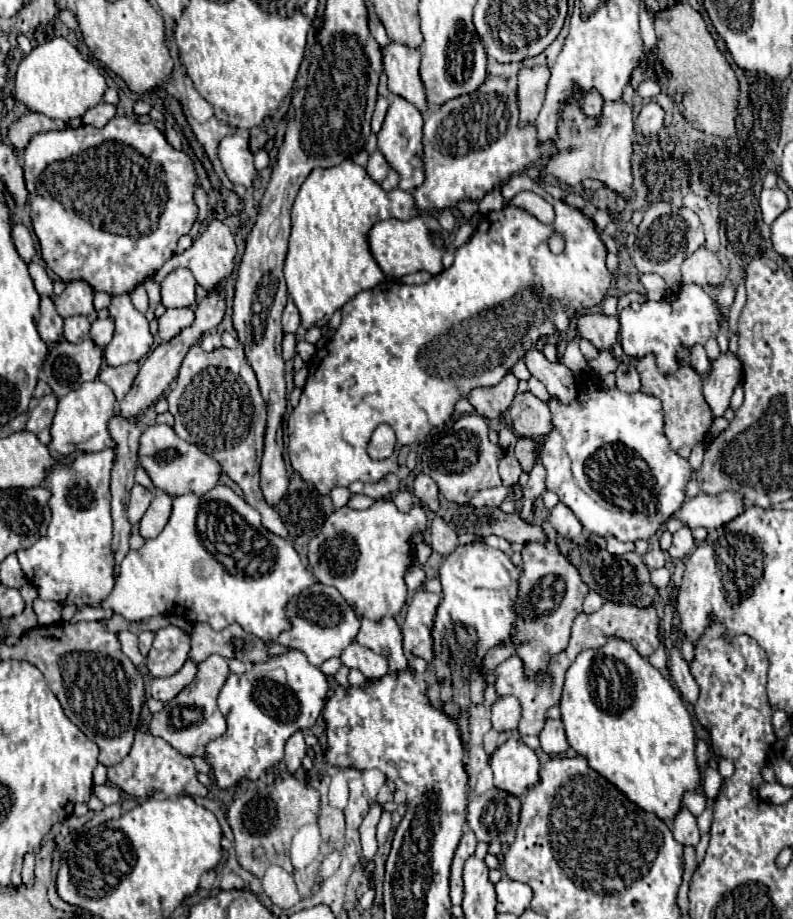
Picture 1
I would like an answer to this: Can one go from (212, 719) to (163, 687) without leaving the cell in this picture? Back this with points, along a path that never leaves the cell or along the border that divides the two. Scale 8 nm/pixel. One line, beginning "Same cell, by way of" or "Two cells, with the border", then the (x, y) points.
Two cells, with the border (165, 703), (173, 700), (183, 688), (192, 683), (197, 675), (198, 665)

